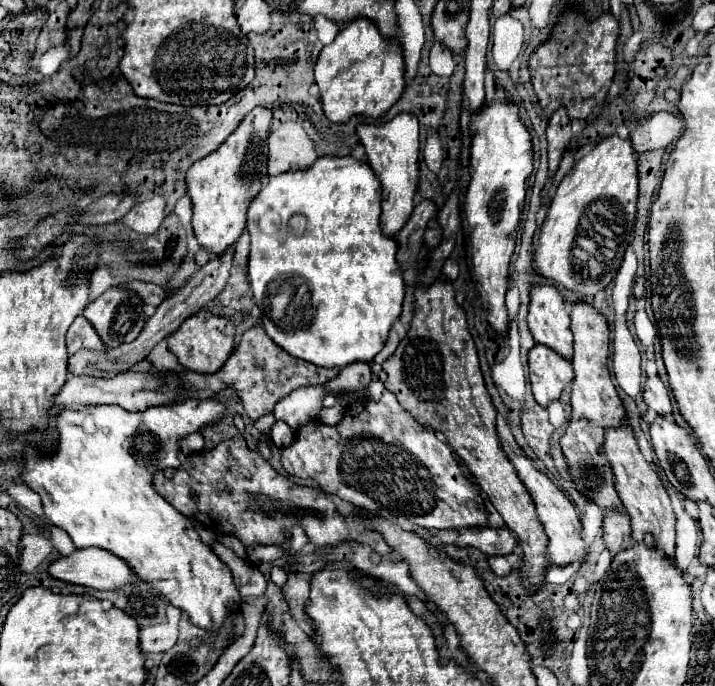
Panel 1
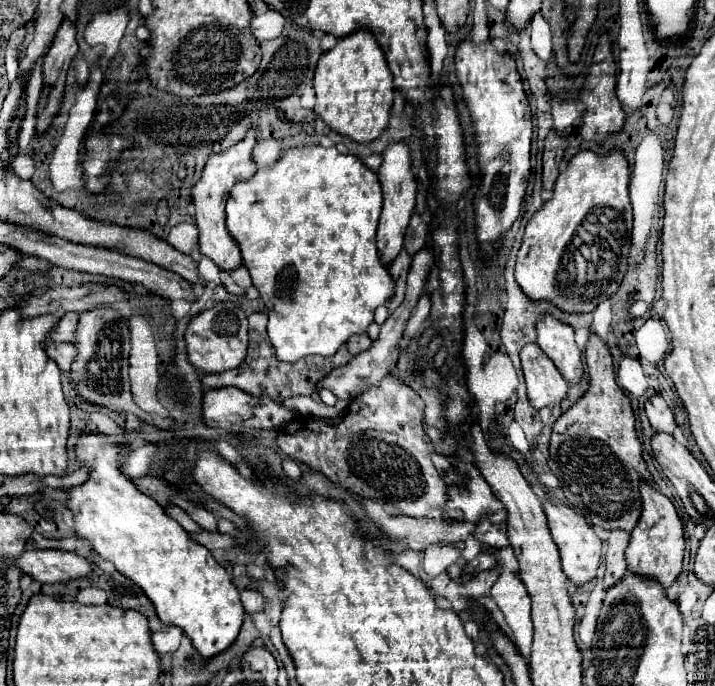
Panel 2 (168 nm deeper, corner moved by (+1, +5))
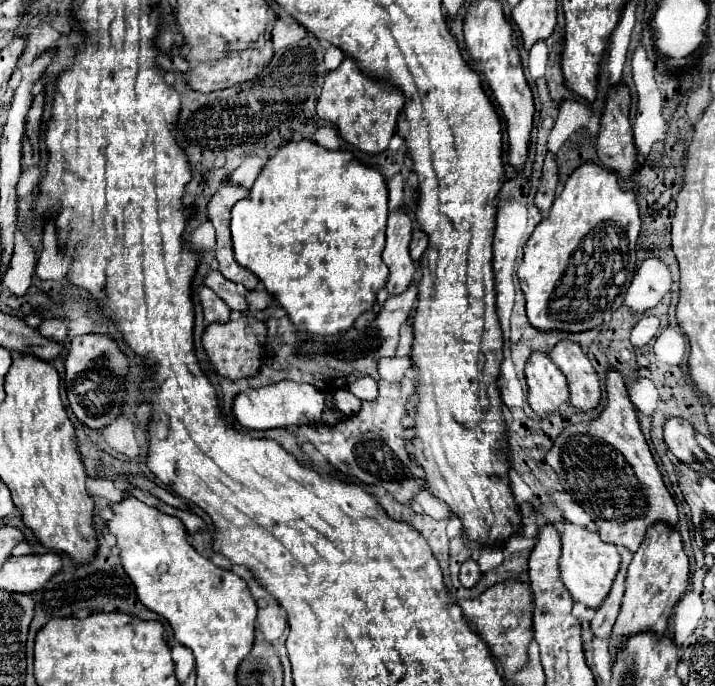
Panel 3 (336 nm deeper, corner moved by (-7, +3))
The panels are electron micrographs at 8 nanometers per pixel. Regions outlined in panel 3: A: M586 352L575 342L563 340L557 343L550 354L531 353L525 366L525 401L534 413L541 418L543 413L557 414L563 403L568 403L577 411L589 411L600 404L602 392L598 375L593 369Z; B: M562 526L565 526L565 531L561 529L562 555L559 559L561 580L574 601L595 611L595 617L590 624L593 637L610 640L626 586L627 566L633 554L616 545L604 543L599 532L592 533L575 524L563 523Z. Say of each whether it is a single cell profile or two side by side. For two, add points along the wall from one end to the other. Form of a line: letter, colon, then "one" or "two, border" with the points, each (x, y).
A: two, border (549, 354), (550, 360), (564, 375), (569, 393), (568, 402)
B: two, border (621, 549), (618, 573), (609, 593), (594, 610)

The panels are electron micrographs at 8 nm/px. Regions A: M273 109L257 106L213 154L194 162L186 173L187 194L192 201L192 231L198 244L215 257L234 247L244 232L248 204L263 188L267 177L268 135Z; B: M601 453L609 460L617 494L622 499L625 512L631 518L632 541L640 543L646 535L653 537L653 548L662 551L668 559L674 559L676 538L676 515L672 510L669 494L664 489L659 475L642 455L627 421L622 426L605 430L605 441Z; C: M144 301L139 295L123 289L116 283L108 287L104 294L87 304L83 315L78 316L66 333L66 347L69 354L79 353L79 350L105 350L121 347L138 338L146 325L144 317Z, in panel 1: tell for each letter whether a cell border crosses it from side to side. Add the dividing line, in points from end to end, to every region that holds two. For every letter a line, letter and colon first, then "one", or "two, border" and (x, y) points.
A: one
B: one
C: two, border (83, 314), (83, 317), (98, 334), (106, 347)

